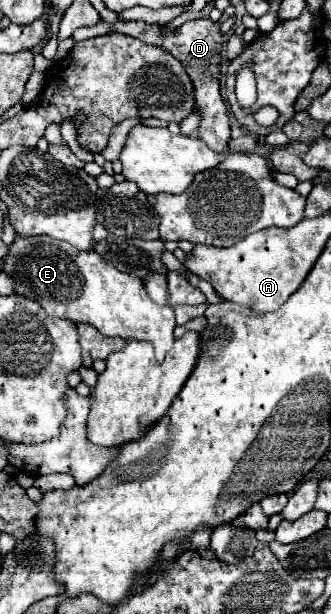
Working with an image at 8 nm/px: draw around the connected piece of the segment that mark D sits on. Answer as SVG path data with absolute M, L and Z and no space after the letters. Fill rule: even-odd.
M195 19L195 21L187 21L183 23L179 29L169 29L165 31L161 25L147 25L143 21L117 21L115 25L107 25L105 21L99 21L99 25L95 27L81 27L81 29L75 29L73 31L73 41L85 41L89 37L97 37L97 35L105 35L105 33L111 33L111 31L117 31L117 33L123 33L123 35L131 35L131 37L137 37L141 39L143 43L153 43L153 45L159 45L167 51L173 53L173 57L177 57L191 81L193 81L193 87L195 87L195 99L197 99L197 111L203 113L203 121L199 125L199 137L217 153L229 153L229 139L231 139L231 133L229 133L229 115L227 115L227 107L219 95L219 63L221 63L221 47L223 47L223 35L219 31L219 23L213 23L211 19Z

